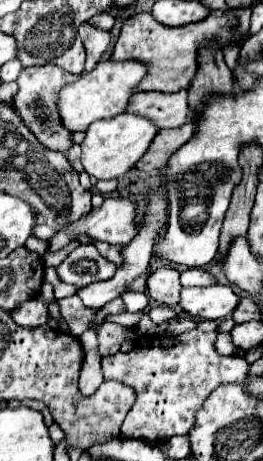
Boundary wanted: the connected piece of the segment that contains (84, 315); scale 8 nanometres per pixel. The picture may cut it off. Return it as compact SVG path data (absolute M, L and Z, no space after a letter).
M77 294L71 298L59 300L59 308L61 308L61 316L67 322L71 334L83 334L85 330L89 330L89 324L97 312L97 310L85 308Z

